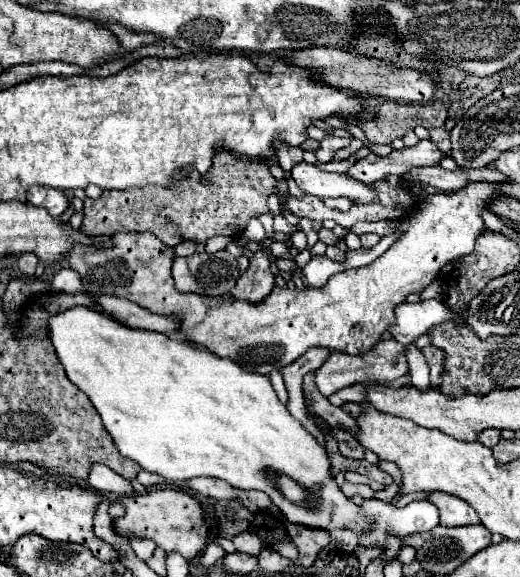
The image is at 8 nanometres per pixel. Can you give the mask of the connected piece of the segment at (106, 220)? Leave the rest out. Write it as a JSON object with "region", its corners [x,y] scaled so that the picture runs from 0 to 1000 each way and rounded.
{"region":[[[415,258],[419,269],[412,269],[412,286],[404,293],[404,303],[412,303],[412,314],[388,307],[377,293],[365,293],[363,305],[346,308],[342,298],[335,300],[335,314],[323,324],[269,324],[269,328],[238,328],[238,331],[200,331],[188,345],[162,345],[162,390],[158,400],[169,407],[215,407],[227,400],[238,404],[296,404],[315,425],[335,428],[346,418],[373,418],[373,421],[396,421],[404,411],[415,407],[438,407],[446,414],[458,414],[465,400],[473,397],[477,383],[488,376],[500,376],[508,369],[519,369],[515,362],[515,341],[535,338],[531,331],[531,310],[515,296],[515,286],[496,276],[477,276],[462,269],[446,269],[435,258]]]}

